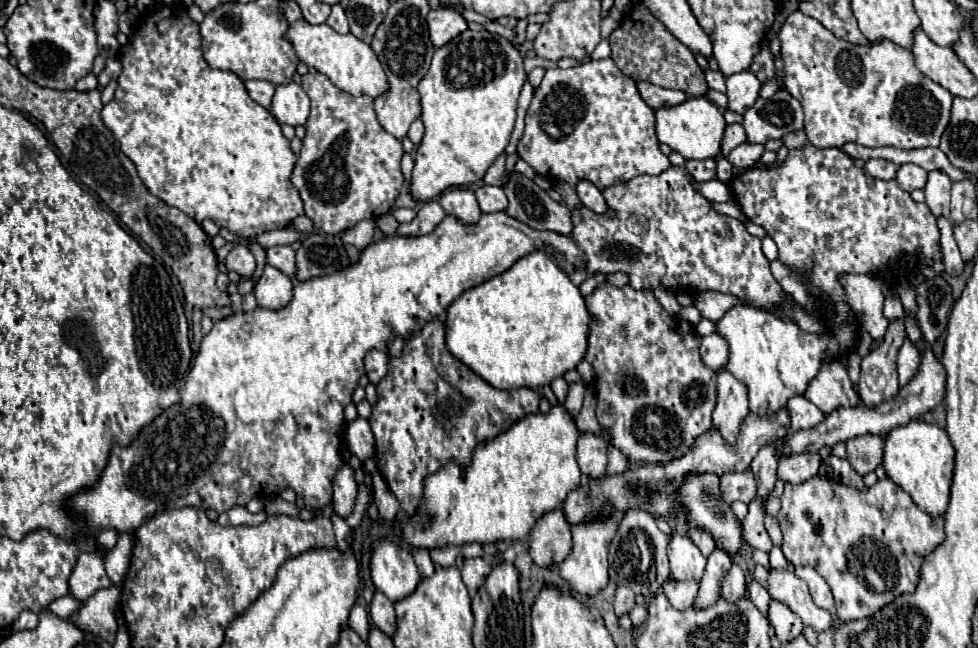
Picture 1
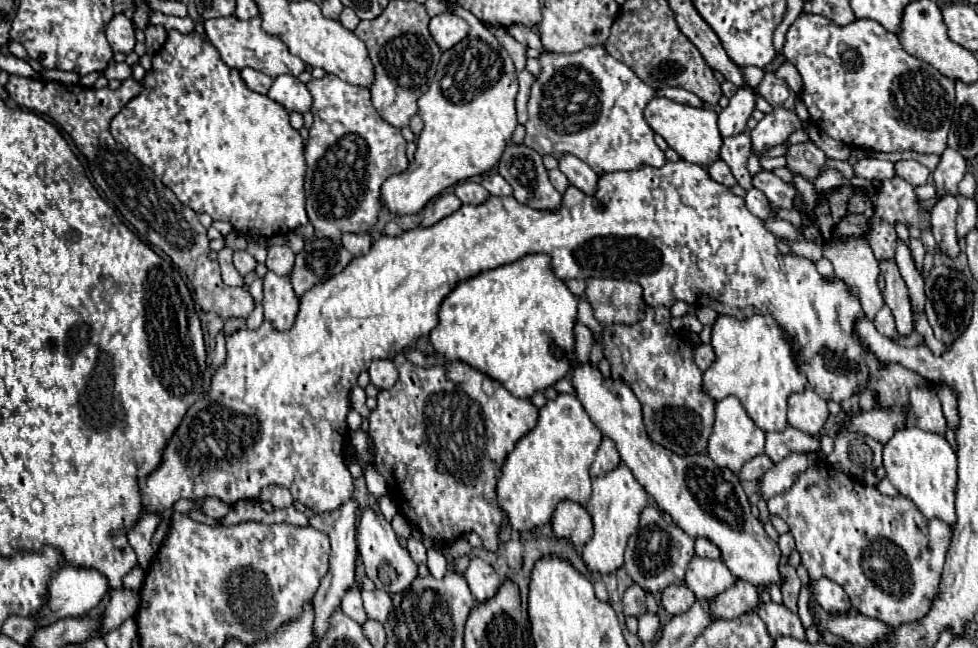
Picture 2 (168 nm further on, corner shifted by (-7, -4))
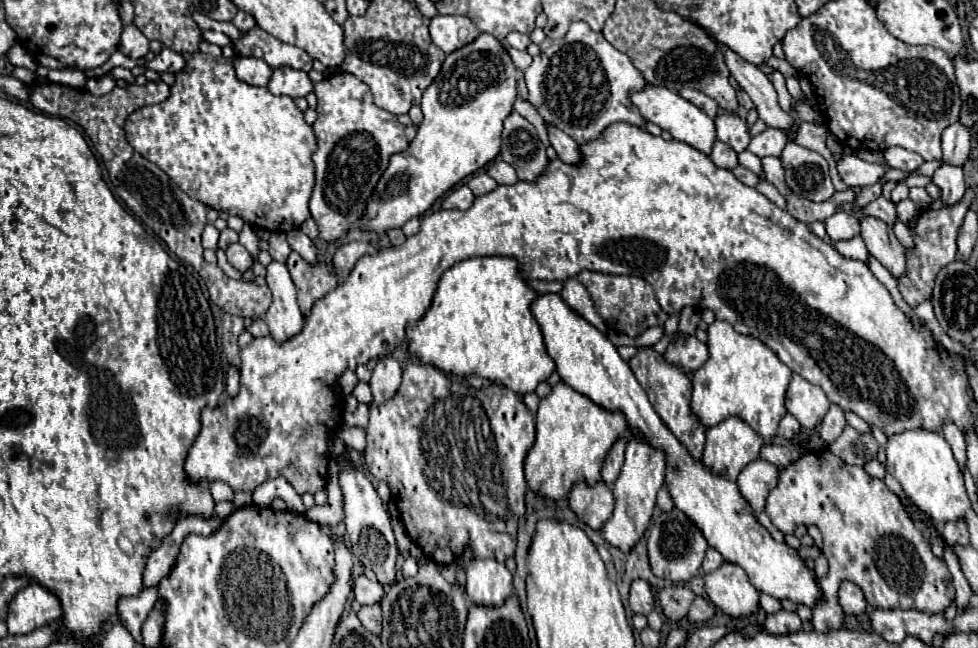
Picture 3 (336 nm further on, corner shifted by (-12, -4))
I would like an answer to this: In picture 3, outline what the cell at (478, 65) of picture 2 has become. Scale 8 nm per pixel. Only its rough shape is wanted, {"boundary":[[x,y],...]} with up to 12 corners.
{"boundary":[[482,34],[448,54],[362,228],[422,216],[500,152],[516,66]]}

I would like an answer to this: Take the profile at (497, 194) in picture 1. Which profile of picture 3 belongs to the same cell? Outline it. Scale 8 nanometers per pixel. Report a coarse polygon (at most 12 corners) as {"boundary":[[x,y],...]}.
{"boundary":[[496,160],[488,168],[498,184],[518,182],[514,168],[504,160]]}

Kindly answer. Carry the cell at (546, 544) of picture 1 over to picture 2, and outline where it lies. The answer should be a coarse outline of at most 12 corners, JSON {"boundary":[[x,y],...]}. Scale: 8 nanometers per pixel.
{"boundary":[[563,500],[553,514],[555,536],[585,546],[593,522],[585,506]]}

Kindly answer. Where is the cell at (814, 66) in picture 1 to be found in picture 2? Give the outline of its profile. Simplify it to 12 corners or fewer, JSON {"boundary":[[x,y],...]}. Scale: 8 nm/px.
{"boundary":[[801,14],[783,56],[849,148],[941,154],[955,82],[879,22]]}

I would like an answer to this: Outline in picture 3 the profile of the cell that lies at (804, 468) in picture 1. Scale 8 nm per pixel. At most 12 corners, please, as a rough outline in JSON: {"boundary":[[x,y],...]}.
{"boundary":[[754,460],[736,482],[754,514],[764,510],[780,466]]}

